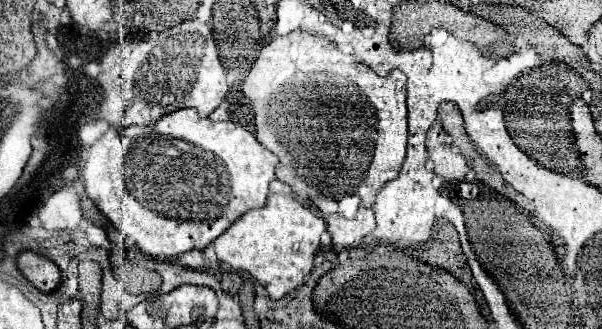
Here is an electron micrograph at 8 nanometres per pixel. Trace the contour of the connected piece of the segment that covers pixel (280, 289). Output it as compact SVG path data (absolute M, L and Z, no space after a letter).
M271 194L263 208L243 214L233 226L229 226L213 242L213 248L219 262L249 272L261 286L265 286L271 300L279 300L305 282L313 268L313 258L319 250L319 238L323 232L325 220L313 214L295 196Z

